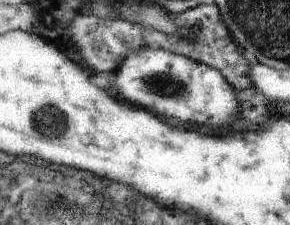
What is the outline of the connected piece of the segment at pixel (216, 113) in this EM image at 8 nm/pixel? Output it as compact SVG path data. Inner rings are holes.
M162 49L132 51L120 66L110 90L120 100L148 109L170 123L180 122L206 132L218 131L216 128L222 124L232 122L240 108L236 90L218 69Z

